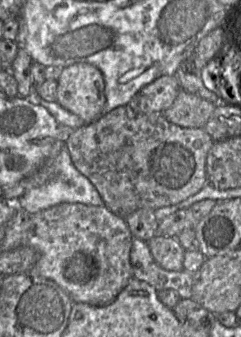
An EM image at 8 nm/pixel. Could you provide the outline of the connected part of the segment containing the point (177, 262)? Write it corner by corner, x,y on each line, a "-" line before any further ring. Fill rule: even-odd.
156,235
147,241
150,252
156,263
167,271
184,271
185,249
178,240
170,236

